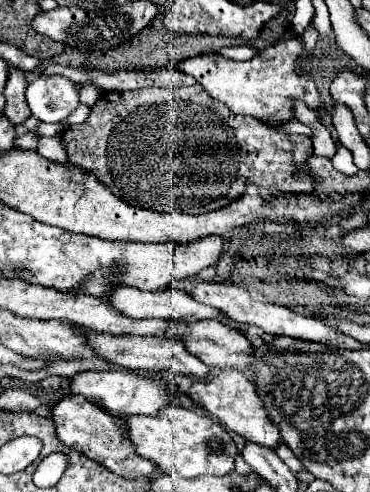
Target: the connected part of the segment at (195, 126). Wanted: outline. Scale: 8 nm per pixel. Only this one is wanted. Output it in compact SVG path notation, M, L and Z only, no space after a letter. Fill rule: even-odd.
M201 85L179 89L145 87L123 93L103 93L103 97L91 107L87 121L81 125L71 125L61 139L69 155L69 163L97 173L97 177L129 205L153 211L181 211L199 215L221 209L225 203L231 203L243 195L247 183L277 187L283 193L289 193L291 185L303 185L313 191L309 177L295 179L291 175L293 165L303 169L305 159L313 153L311 137L275 131L255 117L235 115L223 103L215 101Z

